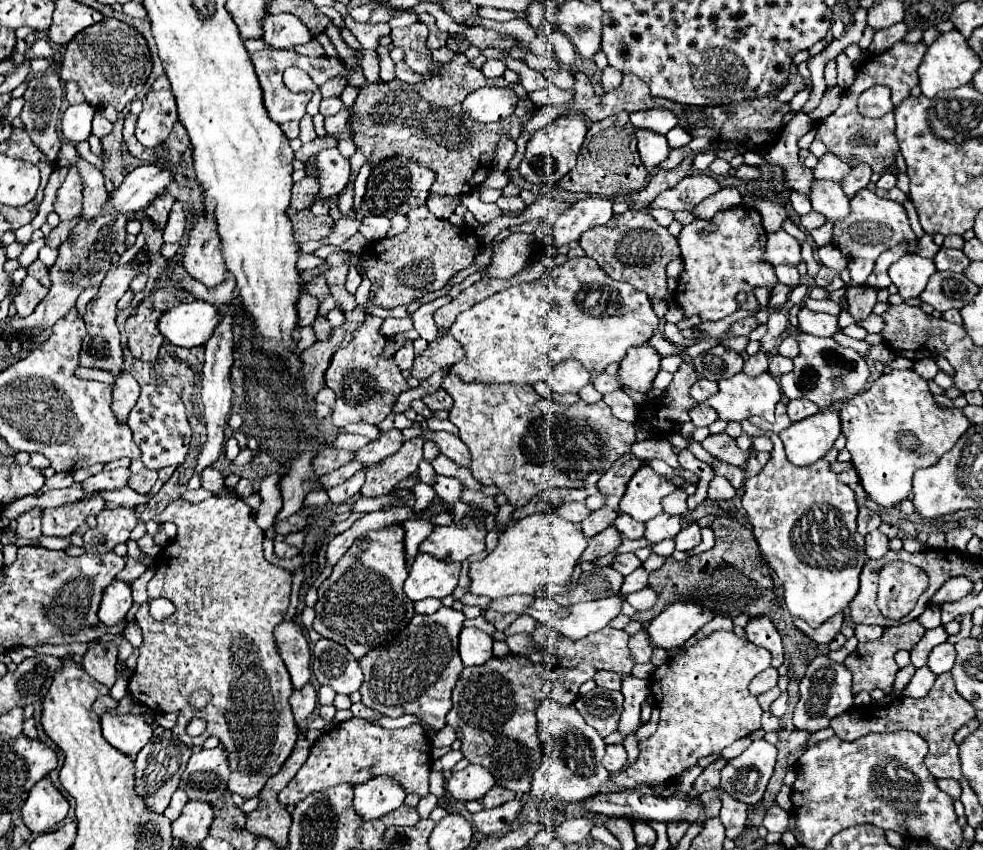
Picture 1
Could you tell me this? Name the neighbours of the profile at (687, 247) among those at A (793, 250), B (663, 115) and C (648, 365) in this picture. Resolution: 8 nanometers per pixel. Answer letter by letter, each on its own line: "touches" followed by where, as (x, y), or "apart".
A: touches (764, 252)
B: apart
C: apart

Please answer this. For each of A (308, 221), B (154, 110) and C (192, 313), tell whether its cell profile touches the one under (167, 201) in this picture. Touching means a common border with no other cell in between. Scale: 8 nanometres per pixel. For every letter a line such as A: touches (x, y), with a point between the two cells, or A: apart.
A: apart
B: apart
C: apart

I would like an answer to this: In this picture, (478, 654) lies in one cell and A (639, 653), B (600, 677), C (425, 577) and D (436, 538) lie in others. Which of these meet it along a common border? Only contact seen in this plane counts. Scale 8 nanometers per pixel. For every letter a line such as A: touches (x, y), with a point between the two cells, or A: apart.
A: apart
B: apart
C: apart
D: apart

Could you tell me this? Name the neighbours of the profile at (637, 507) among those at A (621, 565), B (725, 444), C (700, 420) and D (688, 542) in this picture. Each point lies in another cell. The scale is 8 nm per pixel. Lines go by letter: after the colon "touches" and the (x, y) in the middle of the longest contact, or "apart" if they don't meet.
A: apart
B: apart
C: apart
D: apart

